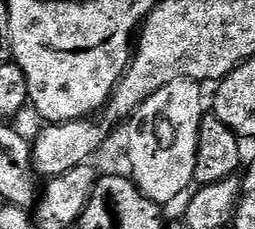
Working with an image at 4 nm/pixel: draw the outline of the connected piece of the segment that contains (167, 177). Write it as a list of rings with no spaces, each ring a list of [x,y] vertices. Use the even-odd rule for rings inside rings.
[[[178,80],[160,88],[150,96],[128,119],[126,150],[130,176],[148,199],[167,206],[182,195],[195,181],[198,132],[206,113],[203,87],[194,81]]]

